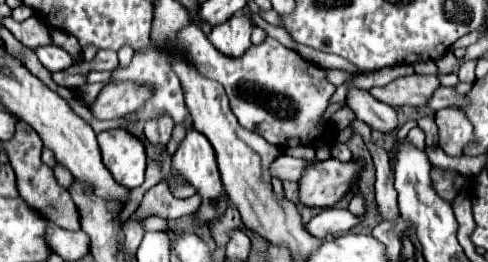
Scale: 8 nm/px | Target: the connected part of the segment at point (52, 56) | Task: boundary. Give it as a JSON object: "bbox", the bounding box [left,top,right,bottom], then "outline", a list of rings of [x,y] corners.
{"bbox":[36,45,74,73],"outline":[[[56,45],[38,47],[38,49],[36,49],[36,55],[38,55],[38,59],[42,61],[42,65],[44,65],[48,71],[52,71],[52,73],[64,71],[64,69],[68,69],[68,67],[74,65],[74,59],[72,59],[64,49],[60,49],[60,47],[56,47]]]}

